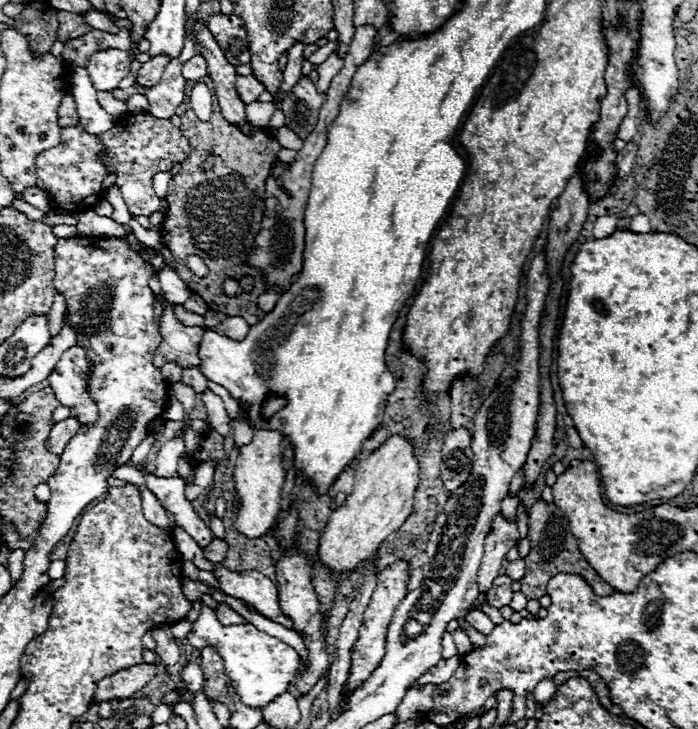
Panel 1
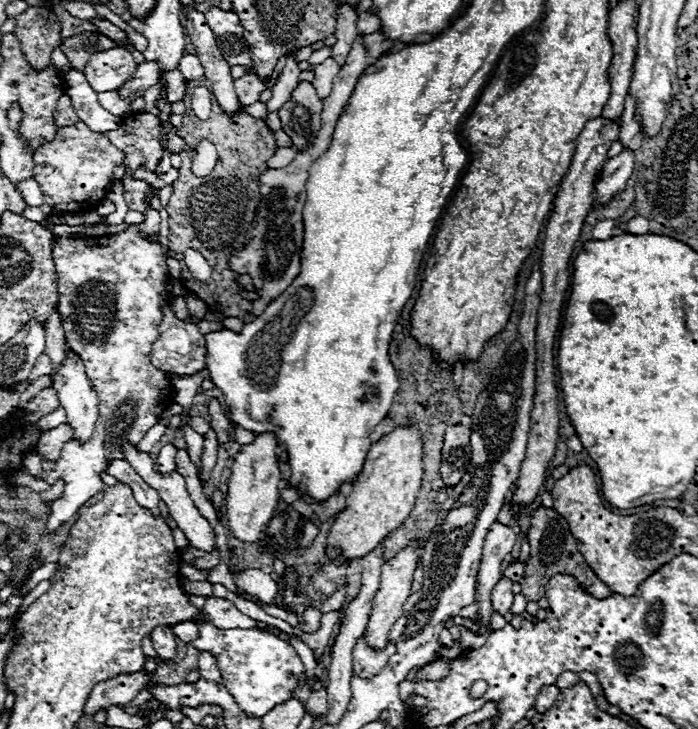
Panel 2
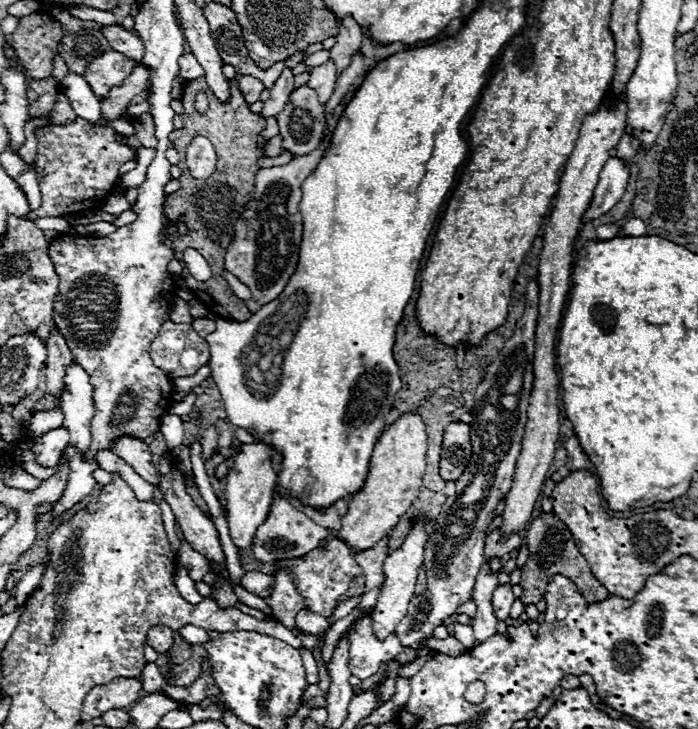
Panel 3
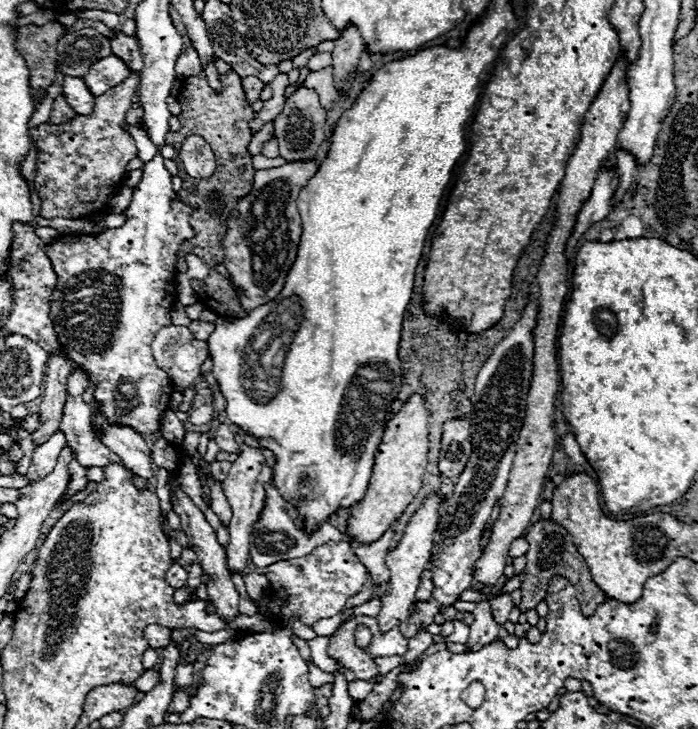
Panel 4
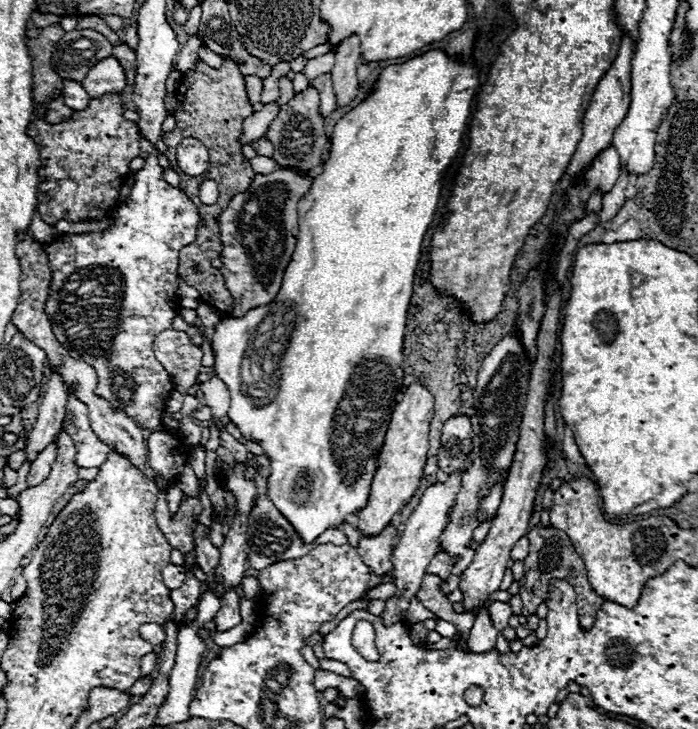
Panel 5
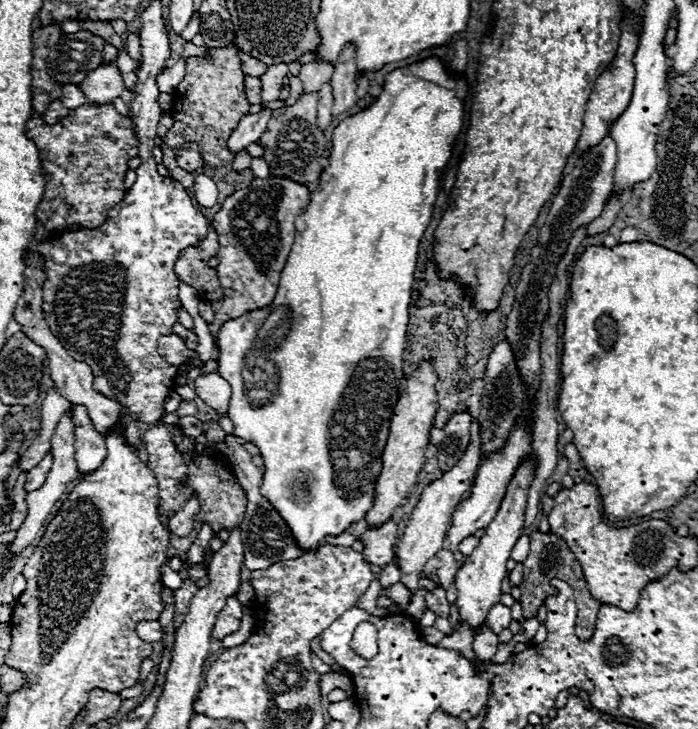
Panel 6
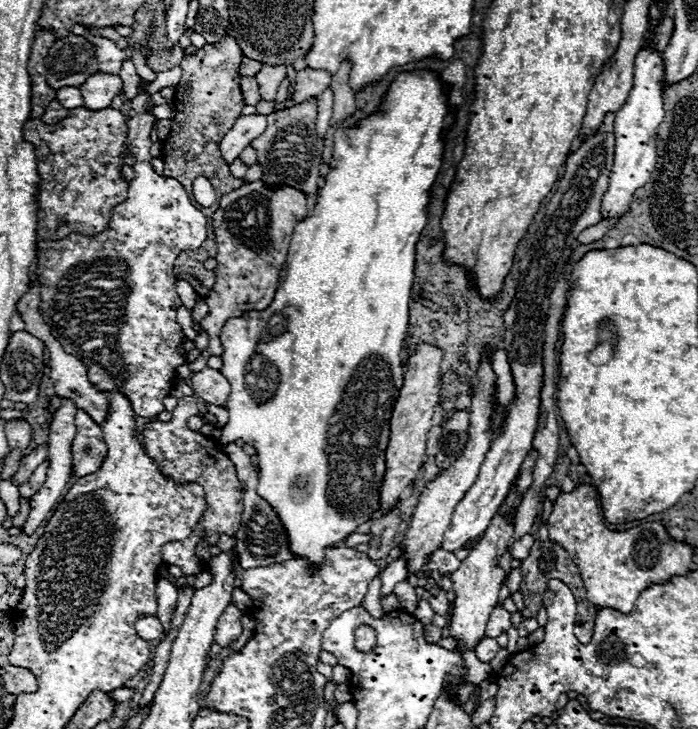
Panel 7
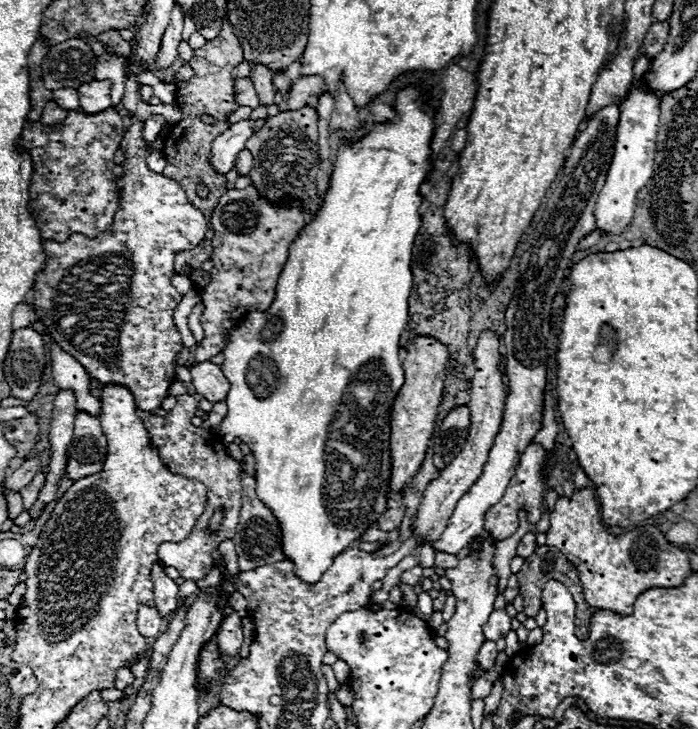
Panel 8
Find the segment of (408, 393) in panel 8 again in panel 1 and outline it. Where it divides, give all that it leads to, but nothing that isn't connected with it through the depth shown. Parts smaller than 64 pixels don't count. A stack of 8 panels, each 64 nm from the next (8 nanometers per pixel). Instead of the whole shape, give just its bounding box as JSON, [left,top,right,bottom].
[318,436,418,574]

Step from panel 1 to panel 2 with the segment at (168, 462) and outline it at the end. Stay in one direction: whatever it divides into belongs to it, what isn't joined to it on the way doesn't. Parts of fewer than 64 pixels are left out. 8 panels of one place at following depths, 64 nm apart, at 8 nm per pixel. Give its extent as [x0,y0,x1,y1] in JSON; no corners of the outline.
[156,444,178,474]

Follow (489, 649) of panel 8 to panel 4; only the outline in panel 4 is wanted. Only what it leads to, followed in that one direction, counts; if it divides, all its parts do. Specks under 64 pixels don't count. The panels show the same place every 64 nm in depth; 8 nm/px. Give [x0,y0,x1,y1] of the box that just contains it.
[466,600,498,650]

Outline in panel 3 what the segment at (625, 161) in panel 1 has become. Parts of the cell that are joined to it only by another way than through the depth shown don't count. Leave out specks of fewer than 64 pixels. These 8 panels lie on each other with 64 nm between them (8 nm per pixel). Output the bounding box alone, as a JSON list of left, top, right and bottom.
[582,158,630,222]

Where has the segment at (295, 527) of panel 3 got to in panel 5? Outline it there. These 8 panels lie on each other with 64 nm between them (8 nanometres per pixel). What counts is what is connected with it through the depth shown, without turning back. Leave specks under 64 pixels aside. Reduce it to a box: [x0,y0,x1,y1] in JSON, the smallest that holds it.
[248,468,348,570]

